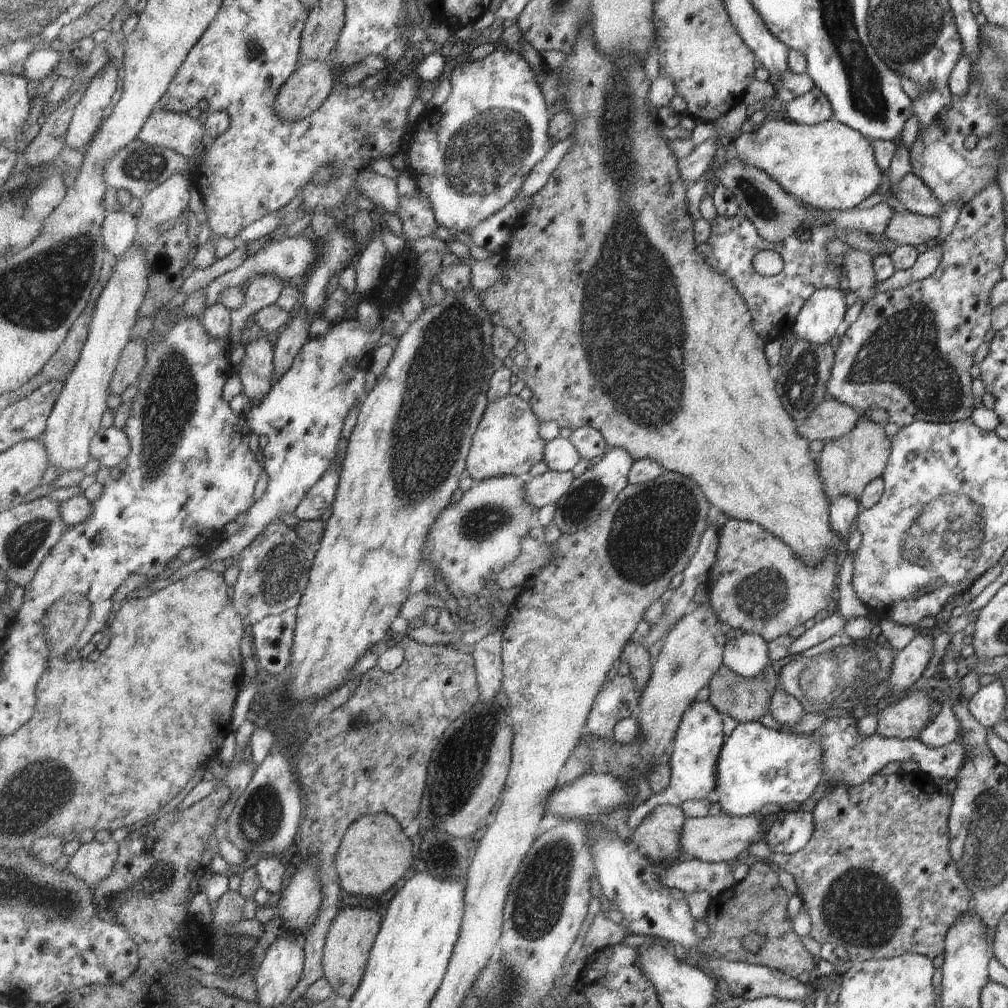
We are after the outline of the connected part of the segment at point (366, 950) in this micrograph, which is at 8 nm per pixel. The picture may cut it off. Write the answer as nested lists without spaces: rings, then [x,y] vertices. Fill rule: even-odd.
[[[360,906],[345,907],[331,924],[324,950],[324,972],[342,1000],[350,1000],[359,990],[381,925],[382,917],[377,912]]]

